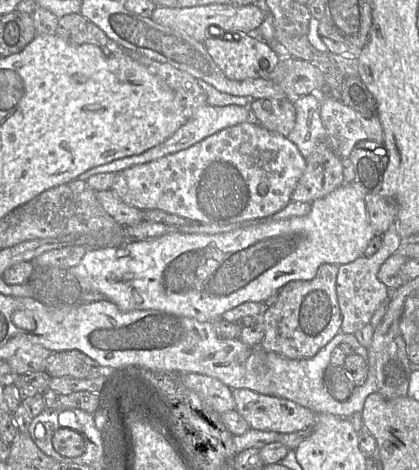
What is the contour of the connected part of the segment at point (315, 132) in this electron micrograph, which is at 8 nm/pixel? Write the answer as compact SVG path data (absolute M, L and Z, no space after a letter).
M321 90L317 95L308 94L290 99L293 99L296 109L296 122L287 138L306 159L320 142L326 141L326 130L320 117L324 97Z

